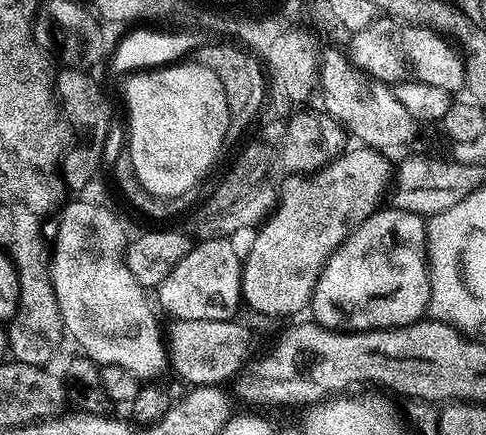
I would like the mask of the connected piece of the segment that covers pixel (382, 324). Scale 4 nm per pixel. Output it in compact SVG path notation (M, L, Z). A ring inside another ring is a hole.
M394 206L380 207L354 228L323 264L309 305L309 312L315 315L312 316L314 323L341 332L369 332L372 328L404 328L424 319L430 303L425 243L424 217Z

